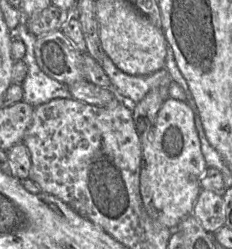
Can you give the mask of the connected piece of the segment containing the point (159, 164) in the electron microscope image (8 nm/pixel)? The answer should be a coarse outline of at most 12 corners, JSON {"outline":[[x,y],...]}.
{"outline":[[168,97],[141,134],[140,194],[175,230],[208,168],[193,110]]}

